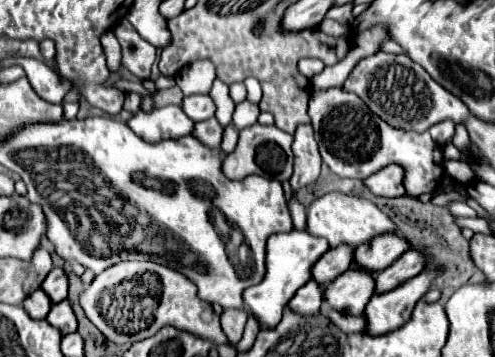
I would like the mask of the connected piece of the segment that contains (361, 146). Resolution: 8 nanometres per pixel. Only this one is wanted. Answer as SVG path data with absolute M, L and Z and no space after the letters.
M341 87L327 89L327 93L311 93L309 117L315 129L315 139L321 149L323 161L339 177L365 179L385 165L397 163L405 167L405 189L409 195L431 193L443 183L445 159L443 149L425 133L407 133L393 129L381 117L375 117L367 105Z

